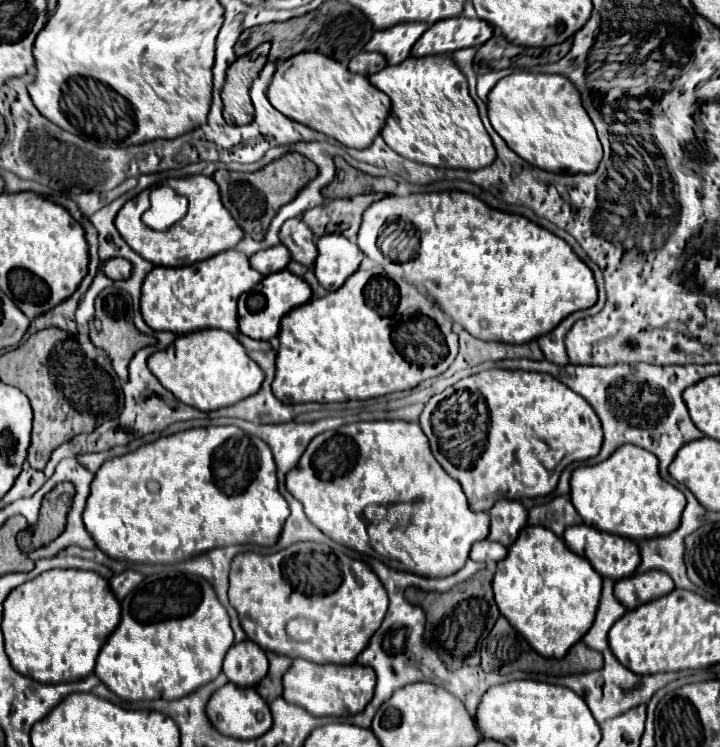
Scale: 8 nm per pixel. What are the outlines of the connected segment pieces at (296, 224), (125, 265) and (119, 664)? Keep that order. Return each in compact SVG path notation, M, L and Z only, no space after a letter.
M289 219L281 227L281 243L289 249L291 257L299 261L305 267L311 267L317 259L317 245L315 245L315 235L311 229L299 221L299 219Z
M121 257L111 259L103 265L103 273L107 277L111 277L113 281L115 279L127 279L127 277L131 277L131 263L127 259L121 259Z
M163 567L159 573L153 573L149 577L143 579L143 583L125 597L125 601L121 603L121 623L119 627L109 635L107 643L103 645L99 657L97 657L97 667L95 667L95 675L123 701L151 701L151 699L179 699L185 697L189 693L193 693L195 689L207 685L209 681L213 681L219 673L221 673L221 665L225 659L225 653L229 651L229 647L233 645L233 629L229 625L229 615L225 611L225 607L219 603L219 599L215 597L215 591L211 589L211 585L207 581L203 581L203 577L195 577L191 573L173 573L169 567Z

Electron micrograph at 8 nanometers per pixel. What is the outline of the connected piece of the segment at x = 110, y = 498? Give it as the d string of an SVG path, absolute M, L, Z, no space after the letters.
M229 425L229 427L201 427L201 429L181 431L171 437L161 437L153 443L147 443L133 453L107 459L99 467L99 471L95 473L95 479L91 483L91 495L89 495L87 507L83 511L83 523L85 523L85 529L89 531L89 535L93 537L93 541L97 543L97 547L111 559L129 561L129 563L149 563L149 565L173 565L173 563L191 559L199 553L205 553L205 551L217 549L217 547L227 547L227 545L255 543L255 545L271 547L279 539L287 513L289 513L289 505L277 489L275 461L271 457L271 449L267 449L267 445L263 445L263 441L259 441L259 437L243 433L239 427Z

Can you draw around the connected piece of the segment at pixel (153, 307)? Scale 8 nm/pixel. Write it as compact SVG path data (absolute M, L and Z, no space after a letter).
M229 249L221 255L191 267L155 267L143 283L141 313L153 331L171 331L185 335L201 329L223 329L237 333L237 301L239 295L255 287L263 277L249 265L249 257Z

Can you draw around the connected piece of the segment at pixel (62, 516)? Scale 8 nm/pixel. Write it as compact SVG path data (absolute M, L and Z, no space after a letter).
M59 483L51 493L45 495L39 521L27 531L29 549L39 549L51 543L63 531L73 495L75 487L71 483Z

